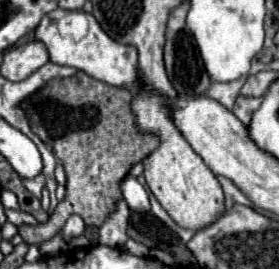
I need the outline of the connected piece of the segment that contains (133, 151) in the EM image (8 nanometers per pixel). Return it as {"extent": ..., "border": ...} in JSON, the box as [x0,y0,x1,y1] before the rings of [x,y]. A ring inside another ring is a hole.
{"extent":[18,71,158,245],"border":[[[78,71],[66,79],[52,79],[42,91],[38,91],[38,95],[22,103],[32,131],[52,147],[68,177],[68,193],[64,201],[58,203],[50,219],[44,225],[18,227],[18,233],[26,245],[42,245],[44,241],[52,239],[56,233],[60,233],[70,215],[80,215],[86,225],[100,227],[114,209],[114,201],[120,197],[120,181],[158,145],[154,135],[142,135],[134,127],[130,99],[132,91],[108,85]]]}

